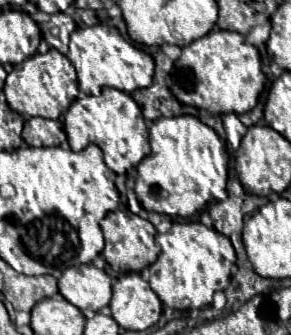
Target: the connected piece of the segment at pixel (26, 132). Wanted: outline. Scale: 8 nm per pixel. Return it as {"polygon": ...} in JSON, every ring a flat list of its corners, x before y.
{"polygon":[[29,118,27,126,23,126,23,140,29,146,61,146,67,142,61,124,45,118]]}

